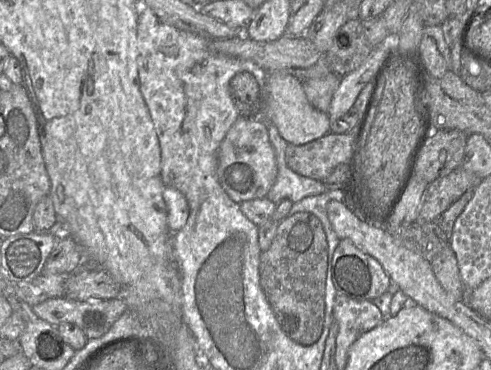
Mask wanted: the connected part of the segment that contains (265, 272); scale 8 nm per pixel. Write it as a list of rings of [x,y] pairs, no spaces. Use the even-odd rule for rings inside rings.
[[[308,212],[284,218],[268,250],[261,252],[260,284],[285,333],[301,345],[315,343],[325,319],[328,244],[320,220]]]

